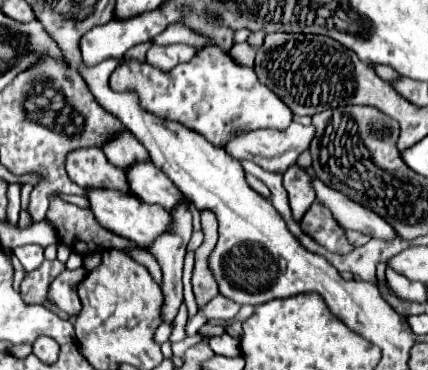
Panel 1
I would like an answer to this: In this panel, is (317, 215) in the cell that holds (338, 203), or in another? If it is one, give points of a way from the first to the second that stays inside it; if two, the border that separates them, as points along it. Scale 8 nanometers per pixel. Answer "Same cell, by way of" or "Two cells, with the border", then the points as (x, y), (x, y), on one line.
Two cells, with the border (316, 201), (318, 201), (321, 205), (324, 205), (326, 208), (329, 208), (329, 211), (332, 212), (332, 214), (334, 215), (336, 222), (343, 228)

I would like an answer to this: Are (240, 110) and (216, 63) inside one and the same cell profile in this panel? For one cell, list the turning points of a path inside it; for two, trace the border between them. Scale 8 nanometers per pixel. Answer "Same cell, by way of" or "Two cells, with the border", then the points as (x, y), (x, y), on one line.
Same cell, by way of (223, 94)

